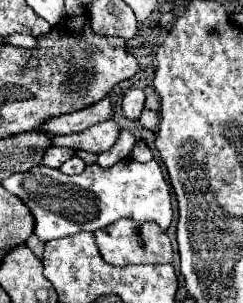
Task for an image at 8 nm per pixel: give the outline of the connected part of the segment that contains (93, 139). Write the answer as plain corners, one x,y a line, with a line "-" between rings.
107,120
101,124
95,124
83,132
67,134
67,136
55,136
53,144
57,146
69,146
73,150
87,150
87,152
105,152
113,148
113,144
119,138
119,124
115,120

